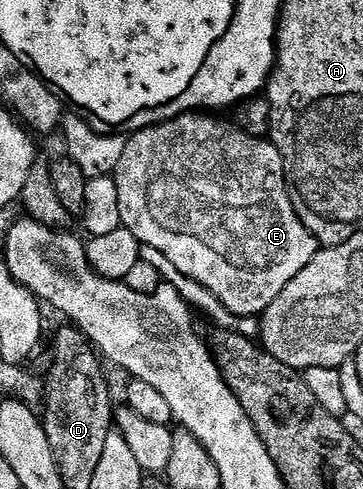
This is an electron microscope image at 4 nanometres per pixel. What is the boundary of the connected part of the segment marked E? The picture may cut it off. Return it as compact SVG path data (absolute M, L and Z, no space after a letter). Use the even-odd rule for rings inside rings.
M207 112L182 114L173 120L150 126L130 135L126 139L125 152L122 153L121 162L117 164L113 177L121 203L122 229L133 232L133 236L137 236L137 240L142 245L157 248L160 259L164 263L168 262L176 270L176 275L189 278L197 285L204 286L209 292L213 292L213 296L217 296L217 300L221 300L221 304L225 304L229 312L238 314L241 318L249 318L262 315L263 311L269 308L269 304L273 304L273 300L281 296L285 284L289 284L289 280L293 280L293 276L297 276L297 272L301 272L301 268L305 268L305 264L313 260L313 256L321 247L315 235L309 232L309 228L301 224L293 208L291 191L287 189L287 173L283 167L281 152L277 152L275 145L267 138L254 138L241 132L230 121L218 122L215 118L218 117Z

